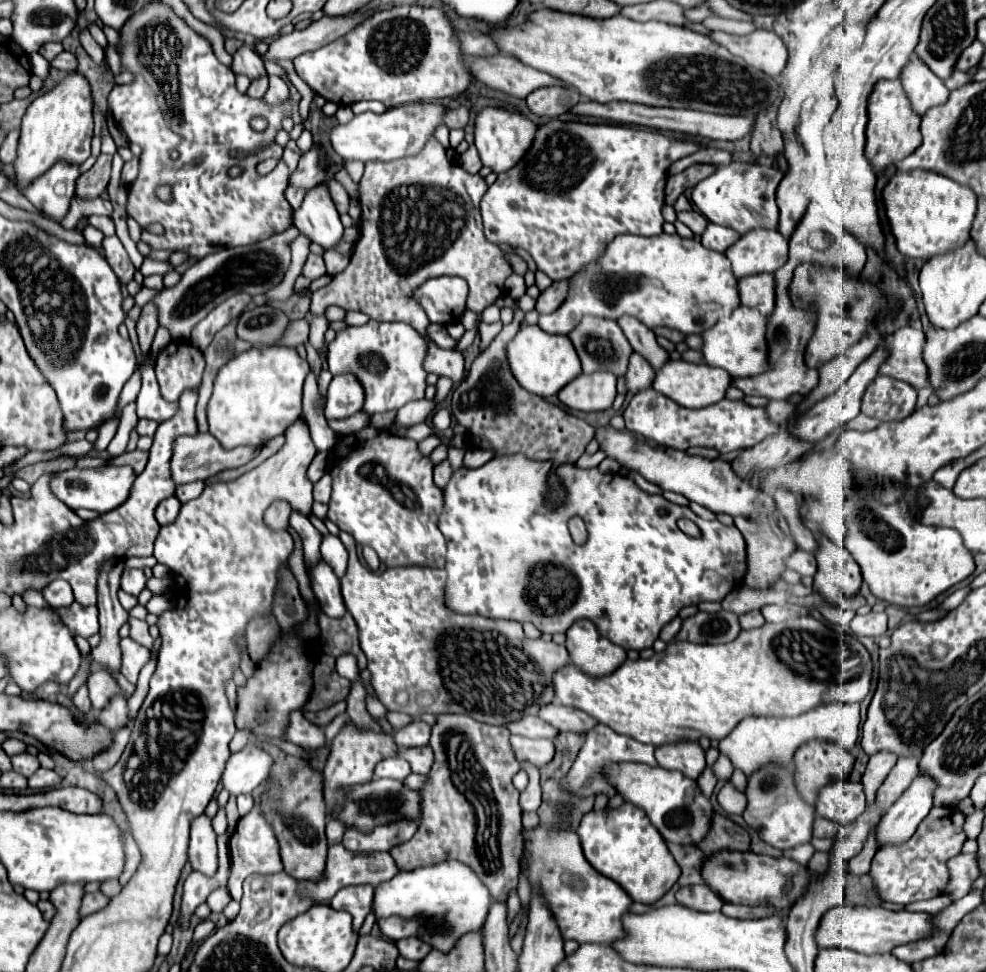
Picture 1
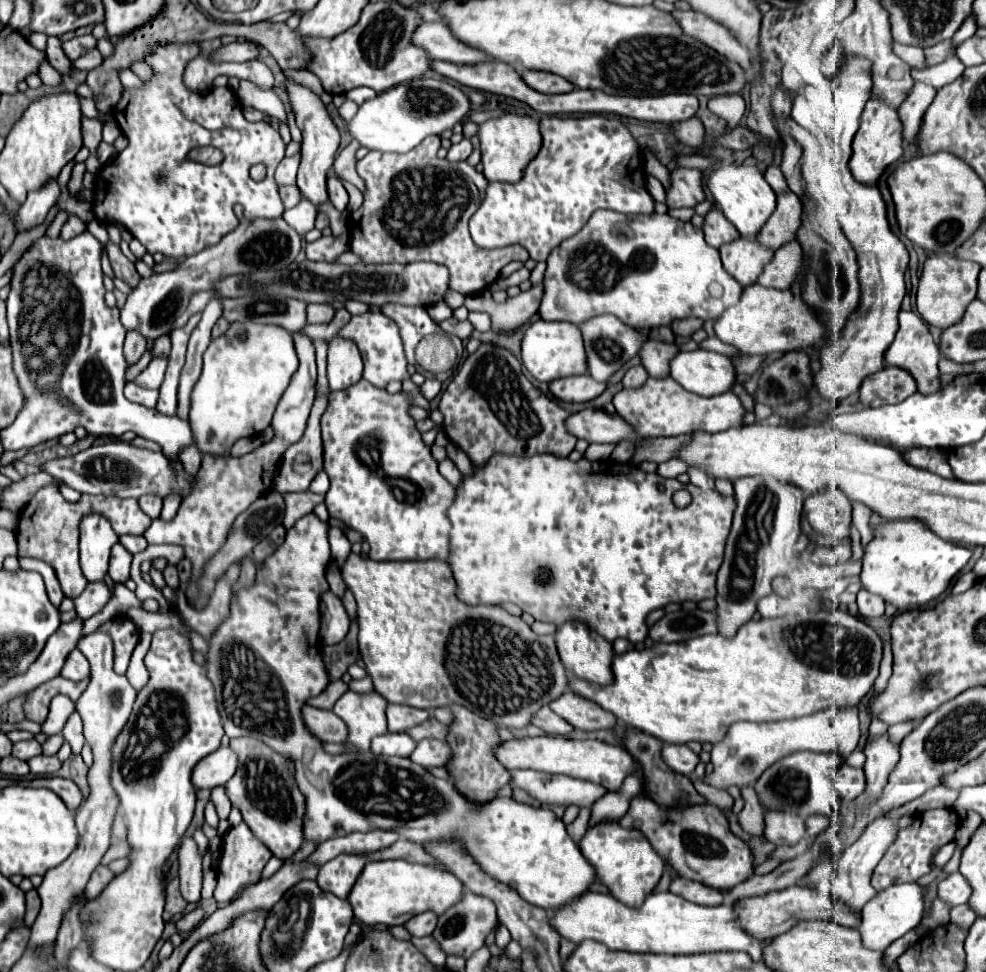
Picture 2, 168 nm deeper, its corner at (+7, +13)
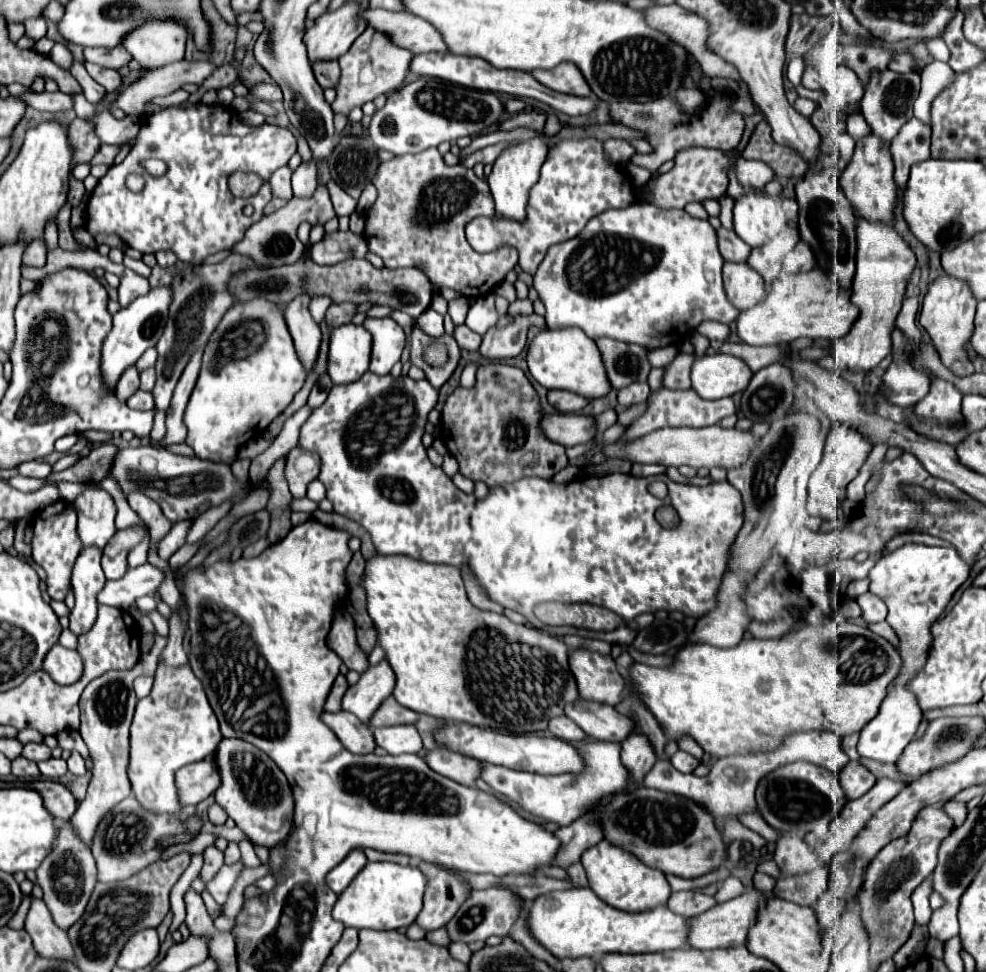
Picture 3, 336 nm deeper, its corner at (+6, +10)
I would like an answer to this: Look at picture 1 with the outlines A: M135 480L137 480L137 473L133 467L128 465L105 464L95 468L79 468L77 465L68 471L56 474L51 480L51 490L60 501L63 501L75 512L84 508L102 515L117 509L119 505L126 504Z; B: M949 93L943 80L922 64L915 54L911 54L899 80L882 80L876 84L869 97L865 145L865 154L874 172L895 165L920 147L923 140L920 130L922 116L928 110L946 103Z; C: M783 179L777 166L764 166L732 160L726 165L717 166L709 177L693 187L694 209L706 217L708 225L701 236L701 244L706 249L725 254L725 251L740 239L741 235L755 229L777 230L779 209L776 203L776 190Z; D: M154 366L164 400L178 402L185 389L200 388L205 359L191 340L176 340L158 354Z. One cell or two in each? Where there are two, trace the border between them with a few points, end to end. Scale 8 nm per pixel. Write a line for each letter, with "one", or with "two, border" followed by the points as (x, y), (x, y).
A: one
B: two, border (899, 79), (905, 96), (909, 101), (910, 108), (921, 117)
C: two, border (709, 222), (729, 226), (740, 235)
D: one

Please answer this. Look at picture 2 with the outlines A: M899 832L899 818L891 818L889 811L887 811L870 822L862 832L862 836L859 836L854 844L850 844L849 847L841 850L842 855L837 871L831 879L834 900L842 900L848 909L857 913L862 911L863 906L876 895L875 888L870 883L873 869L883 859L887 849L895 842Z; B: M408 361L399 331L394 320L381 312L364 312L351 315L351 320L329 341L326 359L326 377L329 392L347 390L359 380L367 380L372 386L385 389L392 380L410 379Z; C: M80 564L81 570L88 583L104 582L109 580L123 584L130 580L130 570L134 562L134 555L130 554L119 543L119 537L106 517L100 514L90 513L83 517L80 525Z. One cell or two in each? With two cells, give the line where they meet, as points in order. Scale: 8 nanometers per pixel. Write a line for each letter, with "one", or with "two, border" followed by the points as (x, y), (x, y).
A: one
B: two, border (336, 337), (349, 338), (355, 344), (362, 359), (362, 378)
C: two, border (118, 543), (110, 549), (107, 568), (108, 577)

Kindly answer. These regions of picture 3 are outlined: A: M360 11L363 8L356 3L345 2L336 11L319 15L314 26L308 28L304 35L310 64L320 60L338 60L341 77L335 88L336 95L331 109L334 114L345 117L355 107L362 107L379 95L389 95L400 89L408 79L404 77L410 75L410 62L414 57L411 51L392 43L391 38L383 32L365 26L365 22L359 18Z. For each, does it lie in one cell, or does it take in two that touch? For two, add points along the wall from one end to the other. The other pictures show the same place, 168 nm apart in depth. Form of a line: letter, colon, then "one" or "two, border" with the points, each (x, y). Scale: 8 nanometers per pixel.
A: two, border (367, 27), (353, 41), (348, 50), (336, 59)

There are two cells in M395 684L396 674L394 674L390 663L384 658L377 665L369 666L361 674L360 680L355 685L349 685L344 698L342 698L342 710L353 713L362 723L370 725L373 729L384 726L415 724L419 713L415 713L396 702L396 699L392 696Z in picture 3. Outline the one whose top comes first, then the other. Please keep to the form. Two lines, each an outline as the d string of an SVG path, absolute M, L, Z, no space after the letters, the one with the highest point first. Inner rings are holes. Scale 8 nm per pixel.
M382 659L377 665L369 666L364 673L361 674L360 680L355 685L349 685L344 698L342 698L342 710L353 713L356 717L366 725L370 725L372 715L385 701L387 697L391 697L396 684L396 674L392 670L392 666L386 660Z
M394 696L387 697L385 701L372 715L370 726L377 729L384 726L396 726L404 724L415 724L418 720L419 713L403 707L400 703L396 702Z

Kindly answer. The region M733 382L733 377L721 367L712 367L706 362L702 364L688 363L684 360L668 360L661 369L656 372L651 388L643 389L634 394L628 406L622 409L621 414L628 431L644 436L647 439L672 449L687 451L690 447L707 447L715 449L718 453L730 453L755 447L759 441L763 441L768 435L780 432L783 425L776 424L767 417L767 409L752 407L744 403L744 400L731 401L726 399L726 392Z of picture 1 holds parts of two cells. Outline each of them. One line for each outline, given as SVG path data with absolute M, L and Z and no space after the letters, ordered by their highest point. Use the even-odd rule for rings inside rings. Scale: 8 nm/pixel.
M668 360L656 372L651 388L666 395L666 397L669 397L678 405L682 405L682 407L703 408L722 401L726 397L726 392L732 382L733 377L721 367L712 367L712 365L708 365L706 362L695 364L684 360Z
M653 388L635 393L628 406L622 409L621 414L626 430L653 440L663 447L671 447L684 452L694 446L712 447L718 453L723 454L751 449L768 435L780 432L783 427L782 424L769 420L767 409L752 407L744 403L744 400L731 401L724 398L709 407L687 408L678 405Z

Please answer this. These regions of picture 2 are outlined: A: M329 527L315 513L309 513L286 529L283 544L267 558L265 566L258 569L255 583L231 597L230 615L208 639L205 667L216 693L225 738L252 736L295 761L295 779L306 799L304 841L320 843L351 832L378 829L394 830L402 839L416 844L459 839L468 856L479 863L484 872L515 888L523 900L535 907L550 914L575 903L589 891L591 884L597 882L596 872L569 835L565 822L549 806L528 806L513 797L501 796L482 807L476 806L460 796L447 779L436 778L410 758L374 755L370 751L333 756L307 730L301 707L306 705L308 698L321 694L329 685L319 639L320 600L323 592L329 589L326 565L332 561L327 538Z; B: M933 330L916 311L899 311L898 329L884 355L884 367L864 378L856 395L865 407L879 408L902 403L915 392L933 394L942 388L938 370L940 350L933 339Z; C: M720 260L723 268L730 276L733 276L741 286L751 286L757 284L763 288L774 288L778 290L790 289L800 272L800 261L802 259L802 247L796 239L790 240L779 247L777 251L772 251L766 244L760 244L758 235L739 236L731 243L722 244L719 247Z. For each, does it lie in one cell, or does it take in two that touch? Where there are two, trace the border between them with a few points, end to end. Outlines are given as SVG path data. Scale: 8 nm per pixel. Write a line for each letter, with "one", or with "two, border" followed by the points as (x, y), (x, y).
A: one
B: two, border (885, 364), (905, 369), (916, 383), (918, 390)
C: two, border (774, 251), (771, 259), (762, 268), (754, 283)

